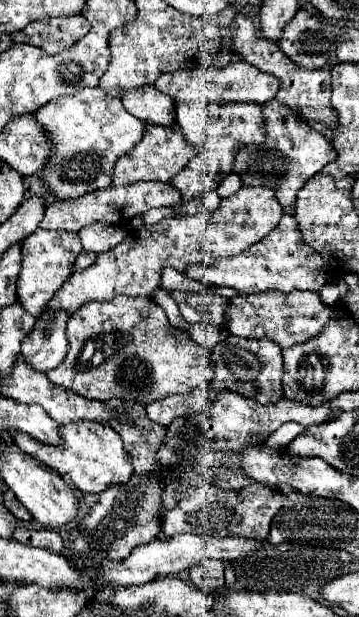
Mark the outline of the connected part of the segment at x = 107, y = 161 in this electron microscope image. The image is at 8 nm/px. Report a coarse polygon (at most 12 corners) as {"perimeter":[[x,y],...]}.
{"perimeter":[[100,87],[50,101],[56,199],[108,187],[116,159],[152,125]]}

